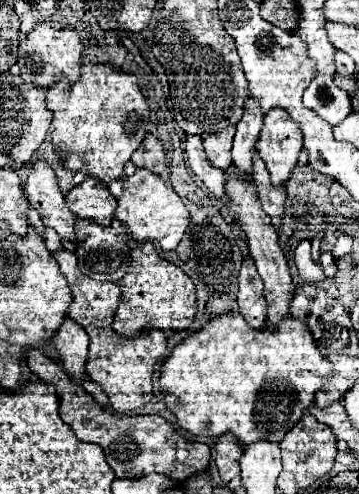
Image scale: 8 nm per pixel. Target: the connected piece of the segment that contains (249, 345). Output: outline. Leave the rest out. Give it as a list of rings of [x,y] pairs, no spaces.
[[[226,312],[174,348],[164,362],[160,390],[164,394],[166,408],[178,420],[176,424],[188,434],[210,434],[212,438],[234,434],[244,446],[256,440],[272,440],[278,444],[288,430],[300,422],[304,412],[314,404],[314,394],[328,384],[330,378],[332,362],[320,354],[304,322],[288,316],[284,322],[280,322],[280,328],[272,328],[268,324],[262,330],[254,330],[242,320],[240,314]]]

